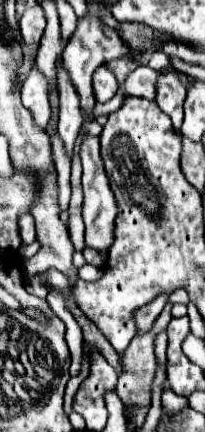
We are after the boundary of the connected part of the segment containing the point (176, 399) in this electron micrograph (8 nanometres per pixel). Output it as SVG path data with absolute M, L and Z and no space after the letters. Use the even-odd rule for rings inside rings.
M172 390L164 392L164 398L162 398L162 410L170 410L174 414L174 410L182 410L184 406L188 406L188 400L184 396L178 396L174 394Z

